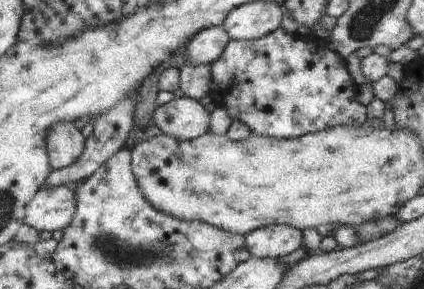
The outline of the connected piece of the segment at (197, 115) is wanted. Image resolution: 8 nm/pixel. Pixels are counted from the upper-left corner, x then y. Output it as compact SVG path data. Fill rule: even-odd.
M175 98L157 106L151 119L163 134L177 140L190 140L202 136L209 130L211 112L199 100L193 98Z

